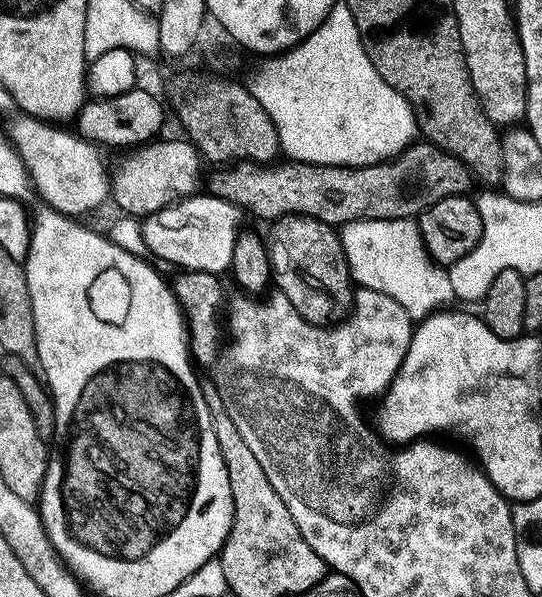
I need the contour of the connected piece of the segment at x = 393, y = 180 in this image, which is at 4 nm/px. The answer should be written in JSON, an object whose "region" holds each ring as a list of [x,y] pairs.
{"region":[[[427,141],[417,142],[415,145],[409,147],[404,154],[398,156],[398,158],[386,163],[379,163],[373,167],[314,167],[310,163],[297,163],[295,161],[288,161],[285,162],[285,164],[285,167],[280,167],[281,165],[255,165],[252,163],[241,163],[233,166],[231,169],[217,170],[220,172],[218,172],[212,179],[212,188],[210,188],[211,194],[215,196],[215,198],[224,199],[228,203],[236,204],[241,211],[247,213],[249,216],[257,215],[260,219],[275,221],[277,219],[284,219],[287,215],[305,215],[306,217],[317,219],[318,221],[328,224],[329,227],[335,227],[337,229],[343,229],[350,223],[360,223],[363,219],[366,221],[398,221],[399,219],[415,220],[434,205],[438,205],[438,201],[446,201],[455,195],[468,197],[473,194],[472,183],[474,184],[474,176],[472,170],[458,157],[454,157],[450,153],[446,153],[441,149],[441,147],[435,147],[433,143]]]}

